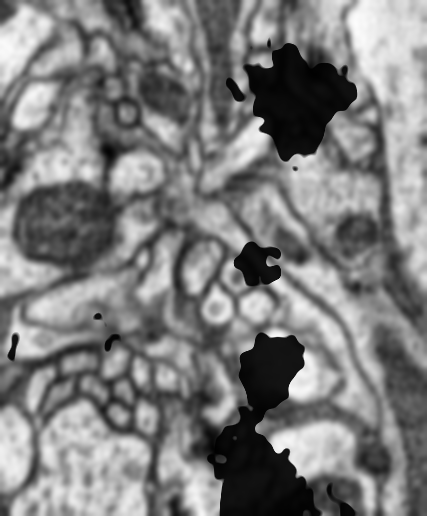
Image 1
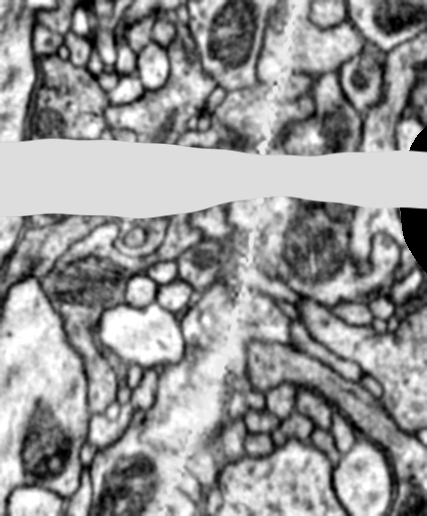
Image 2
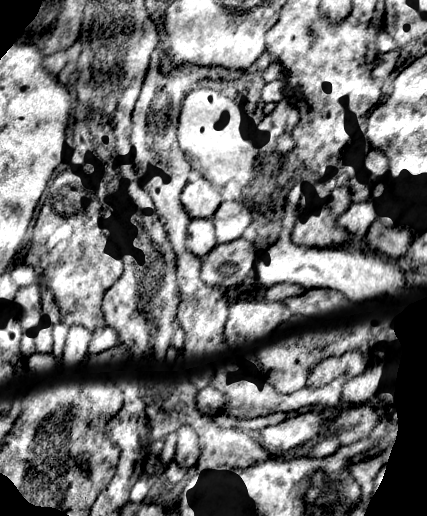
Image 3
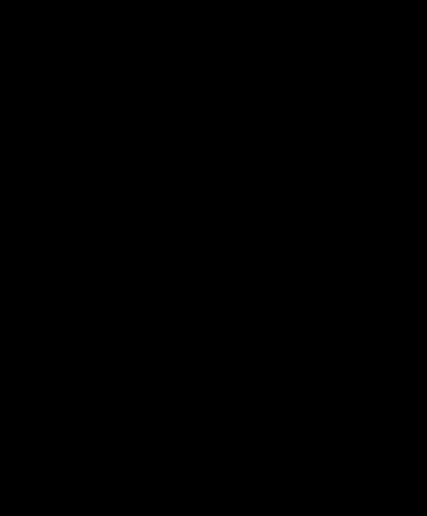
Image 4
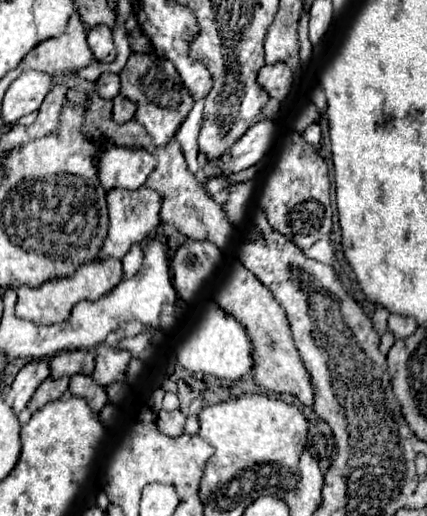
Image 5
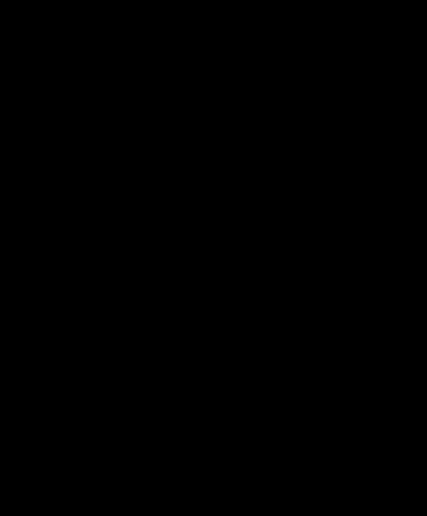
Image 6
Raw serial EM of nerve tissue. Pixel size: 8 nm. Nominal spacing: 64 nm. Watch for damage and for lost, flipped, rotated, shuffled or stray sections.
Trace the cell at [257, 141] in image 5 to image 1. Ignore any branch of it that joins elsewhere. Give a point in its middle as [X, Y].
[251, 144]

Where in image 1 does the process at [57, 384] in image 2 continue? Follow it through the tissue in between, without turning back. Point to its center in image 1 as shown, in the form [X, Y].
[317, 466]

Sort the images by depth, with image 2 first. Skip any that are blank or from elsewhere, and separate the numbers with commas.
2, 3, 5, 1

